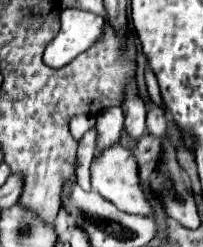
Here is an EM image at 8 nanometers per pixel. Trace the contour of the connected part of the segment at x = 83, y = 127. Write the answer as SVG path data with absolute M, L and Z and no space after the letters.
M76 115L74 119L68 121L68 127L70 127L70 133L76 141L80 141L80 137L96 123L96 117L94 115Z

